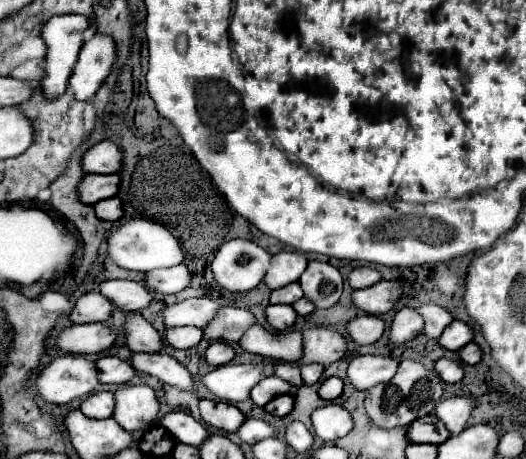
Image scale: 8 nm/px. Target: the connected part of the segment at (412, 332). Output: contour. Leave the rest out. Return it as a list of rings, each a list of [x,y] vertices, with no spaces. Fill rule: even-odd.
[[[403,307],[401,311],[395,313],[389,337],[393,343],[405,343],[411,341],[413,337],[417,337],[423,331],[423,319],[417,313],[417,309],[413,307]]]

